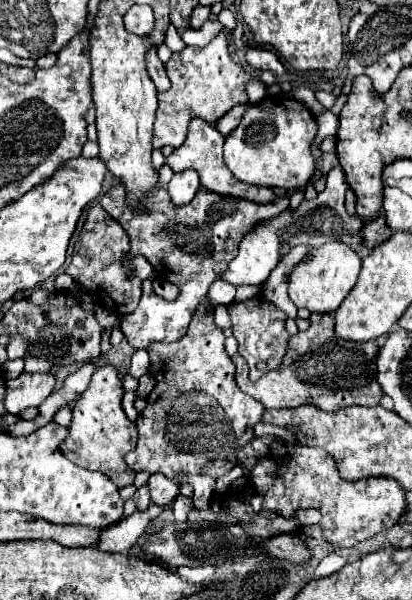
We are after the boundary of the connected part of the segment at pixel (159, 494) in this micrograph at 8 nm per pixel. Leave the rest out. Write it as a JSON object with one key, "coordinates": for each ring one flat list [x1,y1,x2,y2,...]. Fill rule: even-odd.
{"coordinates":[[153,474,147,486,151,490,151,500,159,506,169,506,173,498,179,494,179,484,175,484,169,478,163,478,163,474]]}

